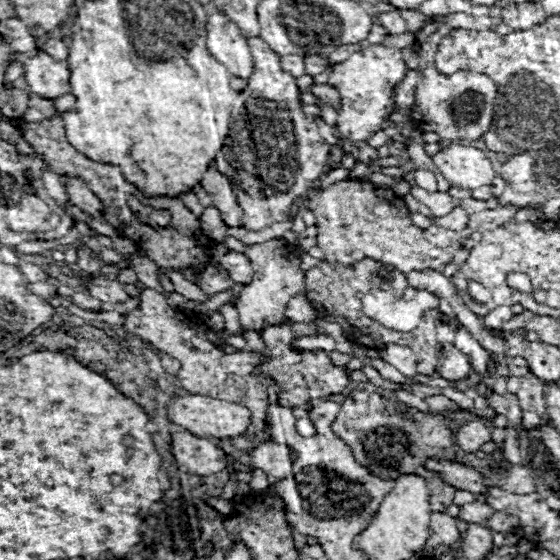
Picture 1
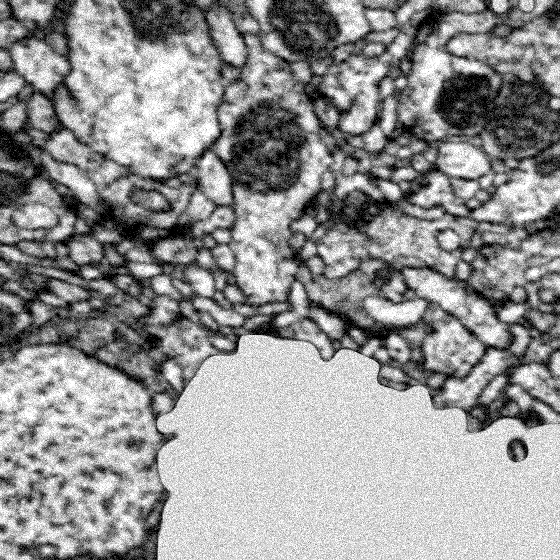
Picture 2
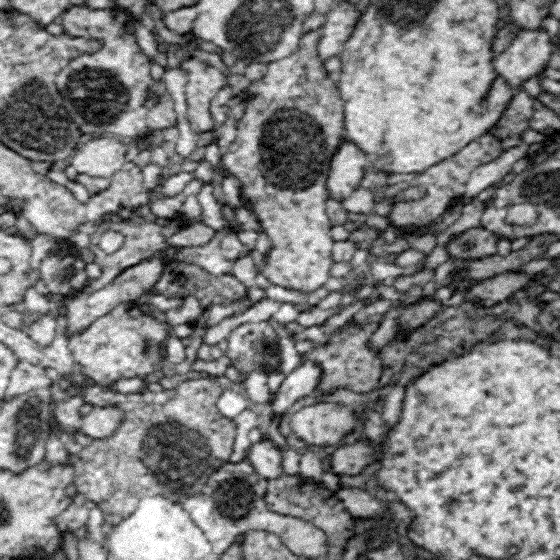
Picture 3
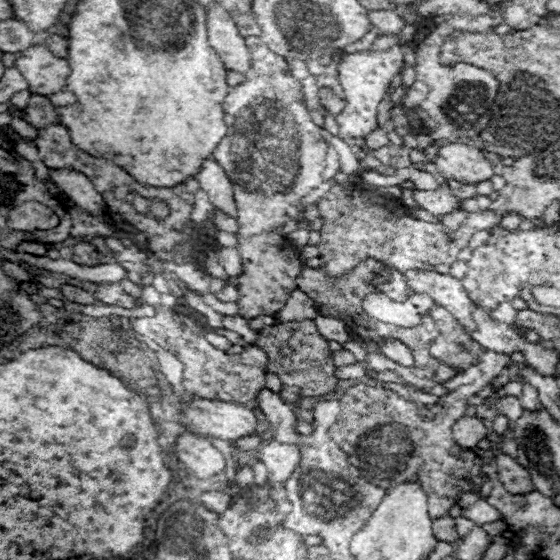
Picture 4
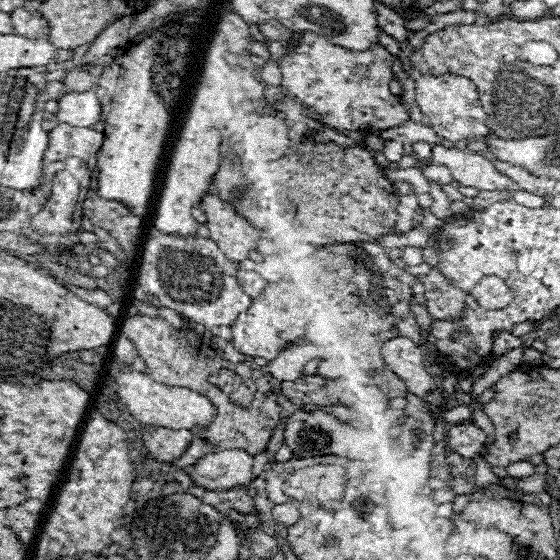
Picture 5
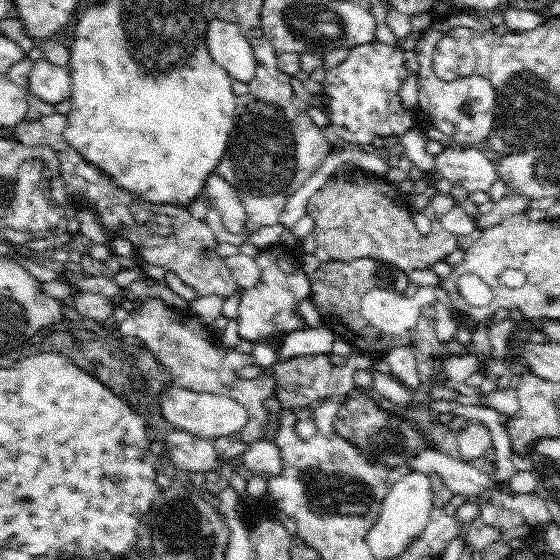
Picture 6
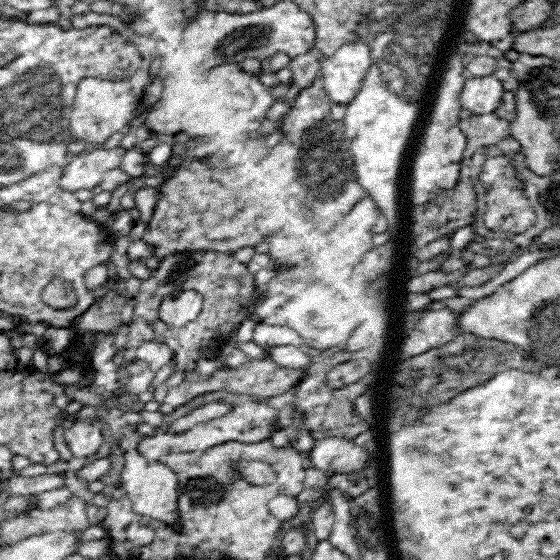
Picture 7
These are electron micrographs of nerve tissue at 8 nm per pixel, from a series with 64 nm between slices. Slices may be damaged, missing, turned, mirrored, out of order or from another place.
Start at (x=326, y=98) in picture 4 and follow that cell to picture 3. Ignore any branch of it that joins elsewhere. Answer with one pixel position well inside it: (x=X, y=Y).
(x=226, y=134)

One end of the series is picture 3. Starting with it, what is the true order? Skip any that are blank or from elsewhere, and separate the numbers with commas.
3, 2, 4, 1, 6, 7, 5

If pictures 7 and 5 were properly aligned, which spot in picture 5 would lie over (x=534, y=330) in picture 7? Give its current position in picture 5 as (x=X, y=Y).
(x=41, y=335)

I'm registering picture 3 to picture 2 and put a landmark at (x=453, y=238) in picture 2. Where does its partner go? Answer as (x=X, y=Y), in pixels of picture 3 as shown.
(x=106, y=238)

